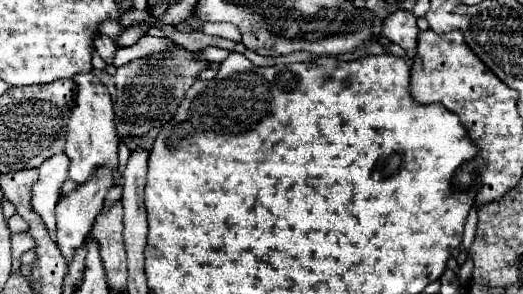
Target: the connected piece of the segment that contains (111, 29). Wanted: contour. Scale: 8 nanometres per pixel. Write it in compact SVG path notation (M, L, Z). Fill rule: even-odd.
M105 21L105 23L101 23L101 27L99 27L99 33L107 35L113 43L117 43L121 31L125 31L125 27L123 27L121 23L115 23L115 21Z

